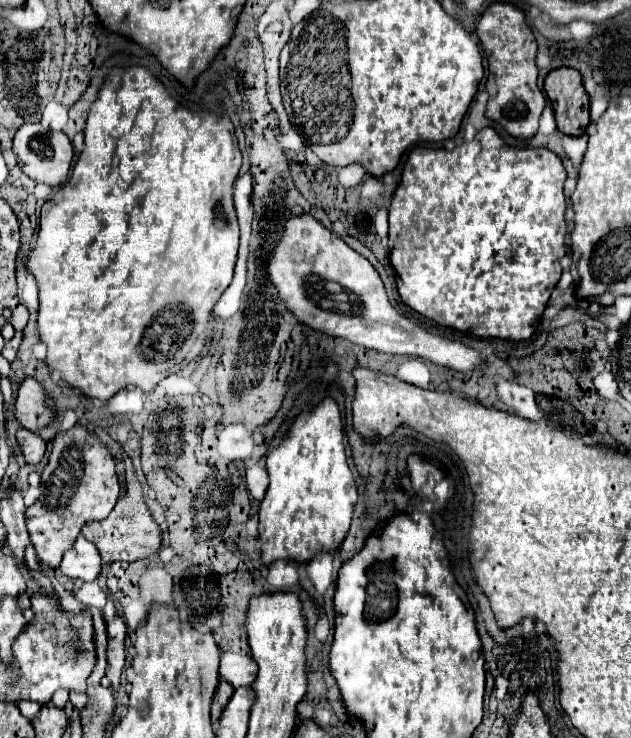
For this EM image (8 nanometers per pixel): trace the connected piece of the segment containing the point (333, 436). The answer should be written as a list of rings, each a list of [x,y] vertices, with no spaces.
[[[325,398],[323,402],[319,402],[317,406],[309,408],[309,412],[303,412],[295,418],[287,438],[275,448],[269,452],[267,456],[267,474],[269,474],[269,488],[267,488],[267,494],[259,506],[259,538],[263,542],[261,546],[261,562],[263,564],[273,564],[277,560],[293,560],[293,562],[299,562],[299,564],[307,564],[313,556],[317,556],[319,552],[335,552],[339,550],[341,542],[345,540],[347,532],[349,532],[349,524],[351,524],[351,516],[353,516],[353,508],[357,504],[357,486],[355,486],[355,480],[353,480],[353,474],[347,466],[347,456],[345,456],[345,446],[343,446],[343,424],[341,424],[341,414],[339,414],[339,408],[337,408],[337,402],[333,398]]]

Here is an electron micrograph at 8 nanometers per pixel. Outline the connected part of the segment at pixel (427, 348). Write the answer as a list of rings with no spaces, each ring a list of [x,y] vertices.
[[[309,214],[287,220],[285,234],[271,248],[271,258],[267,258],[267,272],[279,298],[287,304],[287,310],[313,330],[385,354],[421,356],[459,372],[469,372],[483,362],[479,352],[463,342],[429,334],[401,316],[389,304],[385,286],[369,260],[349,248],[339,236],[331,234]]]

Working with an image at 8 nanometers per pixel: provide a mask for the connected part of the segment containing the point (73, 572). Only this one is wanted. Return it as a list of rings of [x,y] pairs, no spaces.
[[[79,536],[75,546],[65,552],[59,570],[67,578],[73,578],[73,580],[79,578],[83,582],[93,582],[93,580],[97,580],[97,576],[101,572],[99,550],[85,536]]]

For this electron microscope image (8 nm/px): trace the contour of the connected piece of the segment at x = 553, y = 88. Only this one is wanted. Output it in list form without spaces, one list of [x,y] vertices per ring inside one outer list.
[[[557,68],[547,74],[545,78],[545,92],[553,104],[555,110],[555,122],[557,128],[567,136],[583,136],[585,128],[589,124],[589,96],[583,88],[581,74],[573,68]]]

